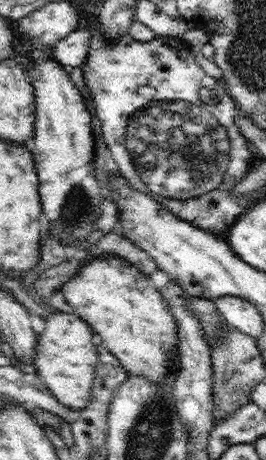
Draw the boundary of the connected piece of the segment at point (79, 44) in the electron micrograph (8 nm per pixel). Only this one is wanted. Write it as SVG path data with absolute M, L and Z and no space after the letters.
M88 27L77 28L54 44L52 58L68 72L76 66L82 67L90 53L90 37L91 31Z

